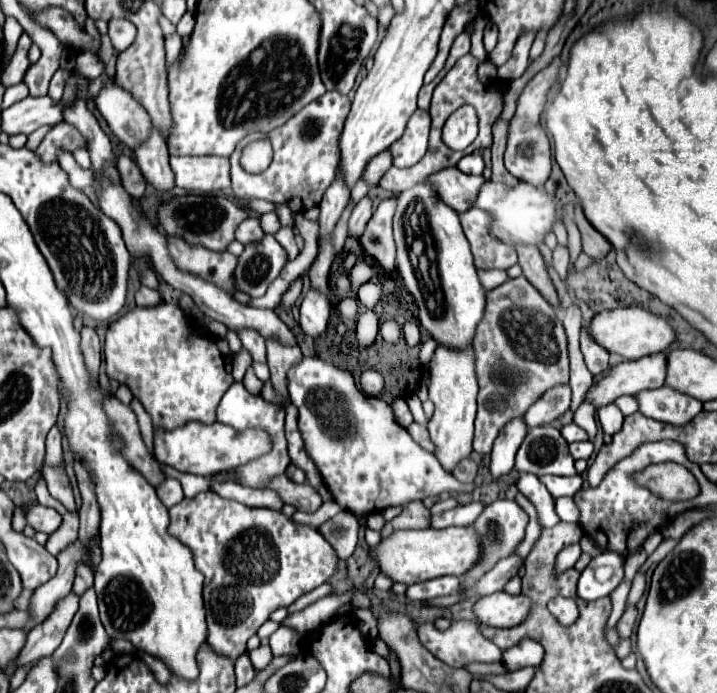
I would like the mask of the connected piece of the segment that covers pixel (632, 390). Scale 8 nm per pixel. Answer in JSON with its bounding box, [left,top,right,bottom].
[587,354,667,408]

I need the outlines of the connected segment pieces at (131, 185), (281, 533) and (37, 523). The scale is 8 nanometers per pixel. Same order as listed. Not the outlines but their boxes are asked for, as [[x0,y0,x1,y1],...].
[[117,156,145,198],[169,492,341,660],[19,502,61,534]]

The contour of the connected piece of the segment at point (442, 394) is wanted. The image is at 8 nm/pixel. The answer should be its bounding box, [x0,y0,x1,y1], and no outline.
[427,346,477,474]

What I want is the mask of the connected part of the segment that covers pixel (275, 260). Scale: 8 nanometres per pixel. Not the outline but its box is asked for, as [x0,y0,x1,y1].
[233,234,285,298]

